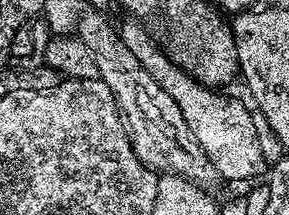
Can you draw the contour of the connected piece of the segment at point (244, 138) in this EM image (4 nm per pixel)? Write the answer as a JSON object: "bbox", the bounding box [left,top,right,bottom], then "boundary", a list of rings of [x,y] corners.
{"bbox":[118,18,264,181],"boundary":[[[128,18],[118,28],[122,42],[130,46],[130,54],[134,54],[134,58],[138,58],[138,62],[150,70],[150,78],[154,78],[154,82],[158,82],[158,86],[162,86],[162,90],[166,90],[166,94],[178,102],[178,110],[182,110],[186,126],[190,126],[198,146],[202,146],[212,165],[220,171],[221,177],[225,181],[248,180],[258,175],[264,168],[264,148],[260,145],[260,132],[256,129],[257,117],[250,111],[249,105],[244,105],[232,96],[223,96],[223,91],[200,84],[189,72],[181,70],[168,57],[167,51],[157,41],[157,45],[152,41],[151,34],[143,27],[147,28],[139,19]]]}

